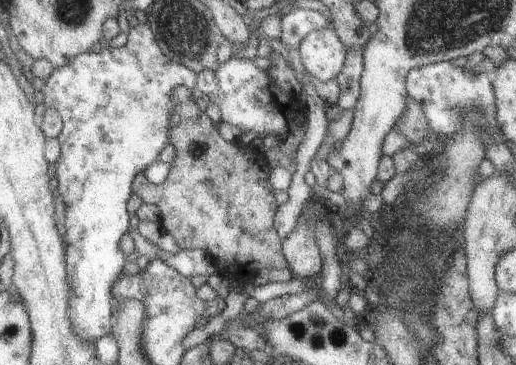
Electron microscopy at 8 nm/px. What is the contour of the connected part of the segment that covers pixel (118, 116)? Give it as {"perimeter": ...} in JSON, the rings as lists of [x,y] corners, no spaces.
{"perimeter":[[[147,23],[132,27],[126,34],[126,42],[120,47],[108,47],[95,52],[85,52],[78,54],[75,58],[71,59],[70,63],[66,63],[65,66],[54,68],[51,74],[46,78],[46,85],[42,89],[43,101],[42,104],[45,108],[54,108],[57,114],[62,120],[62,129],[57,134],[56,139],[60,146],[59,158],[54,162],[55,165],[55,178],[57,179],[57,192],[61,196],[61,200],[64,204],[64,229],[65,229],[65,244],[64,251],[64,263],[66,268],[66,282],[68,284],[68,302],[67,308],[68,319],[72,326],[74,334],[81,341],[90,341],[93,345],[102,336],[109,335],[112,332],[113,316],[110,295],[110,286],[114,283],[114,280],[118,278],[118,274],[123,272],[123,263],[125,257],[119,250],[118,242],[121,235],[125,233],[125,230],[129,222],[129,213],[126,209],[128,198],[131,196],[132,190],[130,184],[133,177],[137,174],[143,174],[143,169],[153,161],[157,161],[158,152],[168,142],[168,118],[172,113],[172,90],[179,85],[186,86],[188,89],[196,86],[196,73],[189,70],[183,64],[172,61],[167,58],[163,51],[160,49],[158,42],[155,40],[152,30],[148,27]]]}

